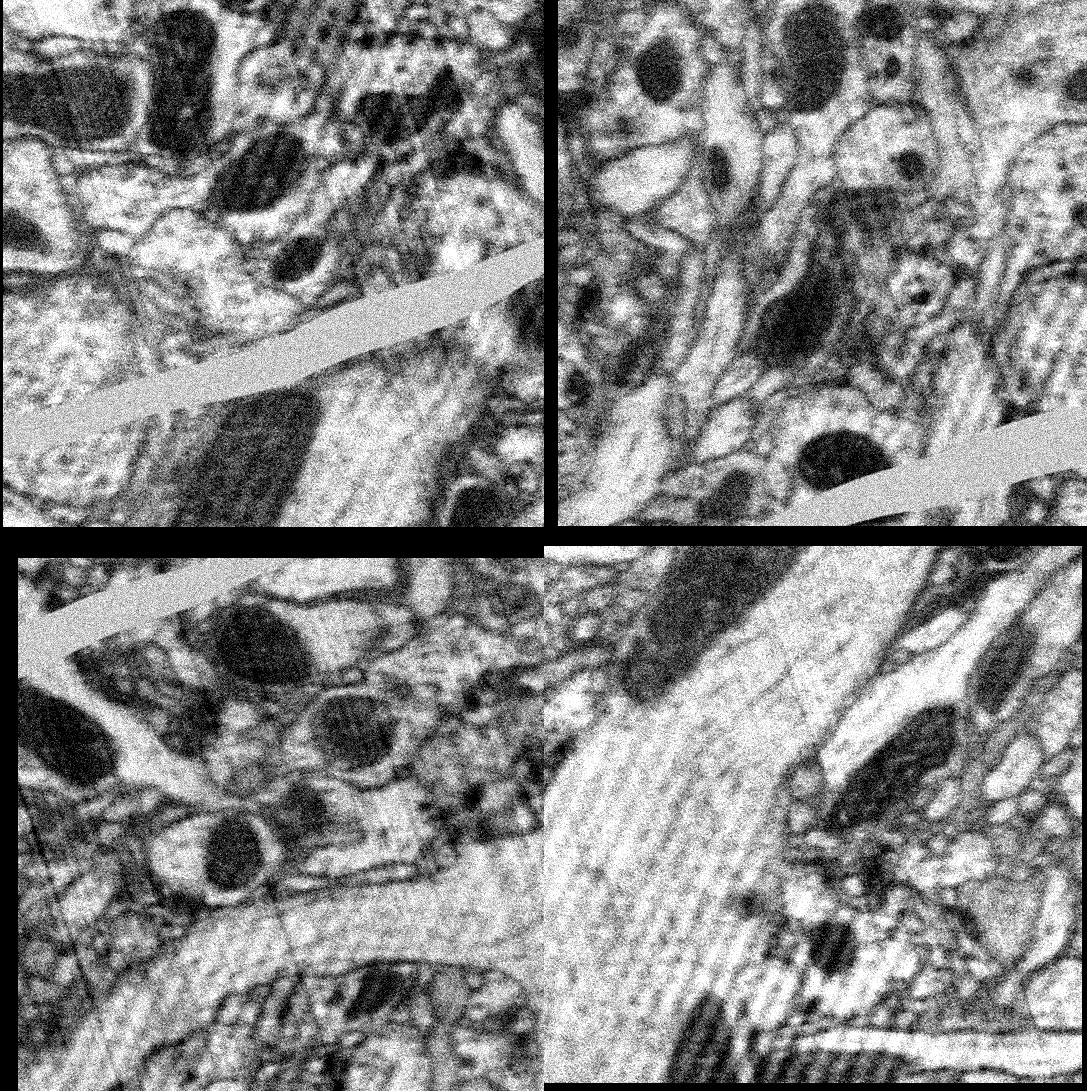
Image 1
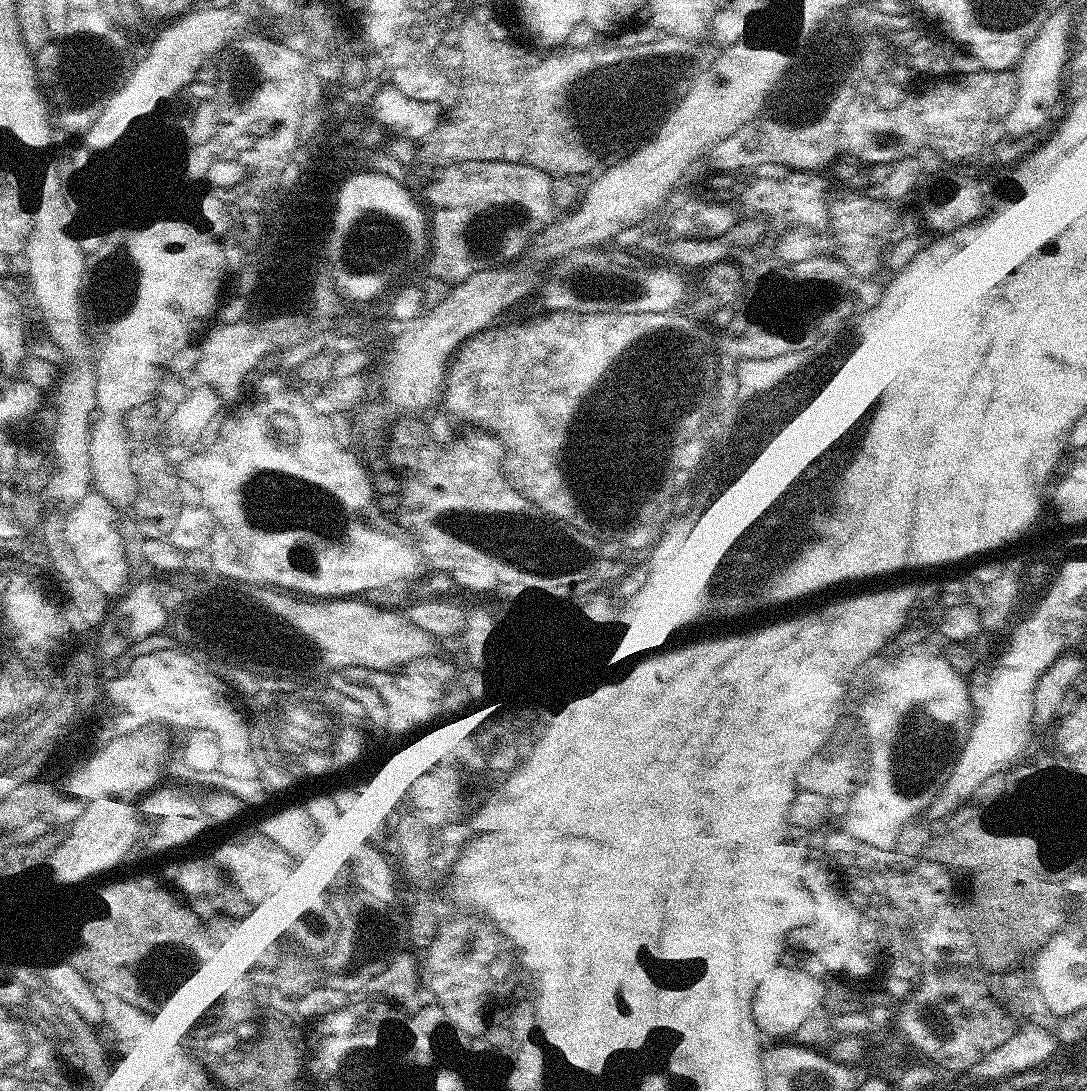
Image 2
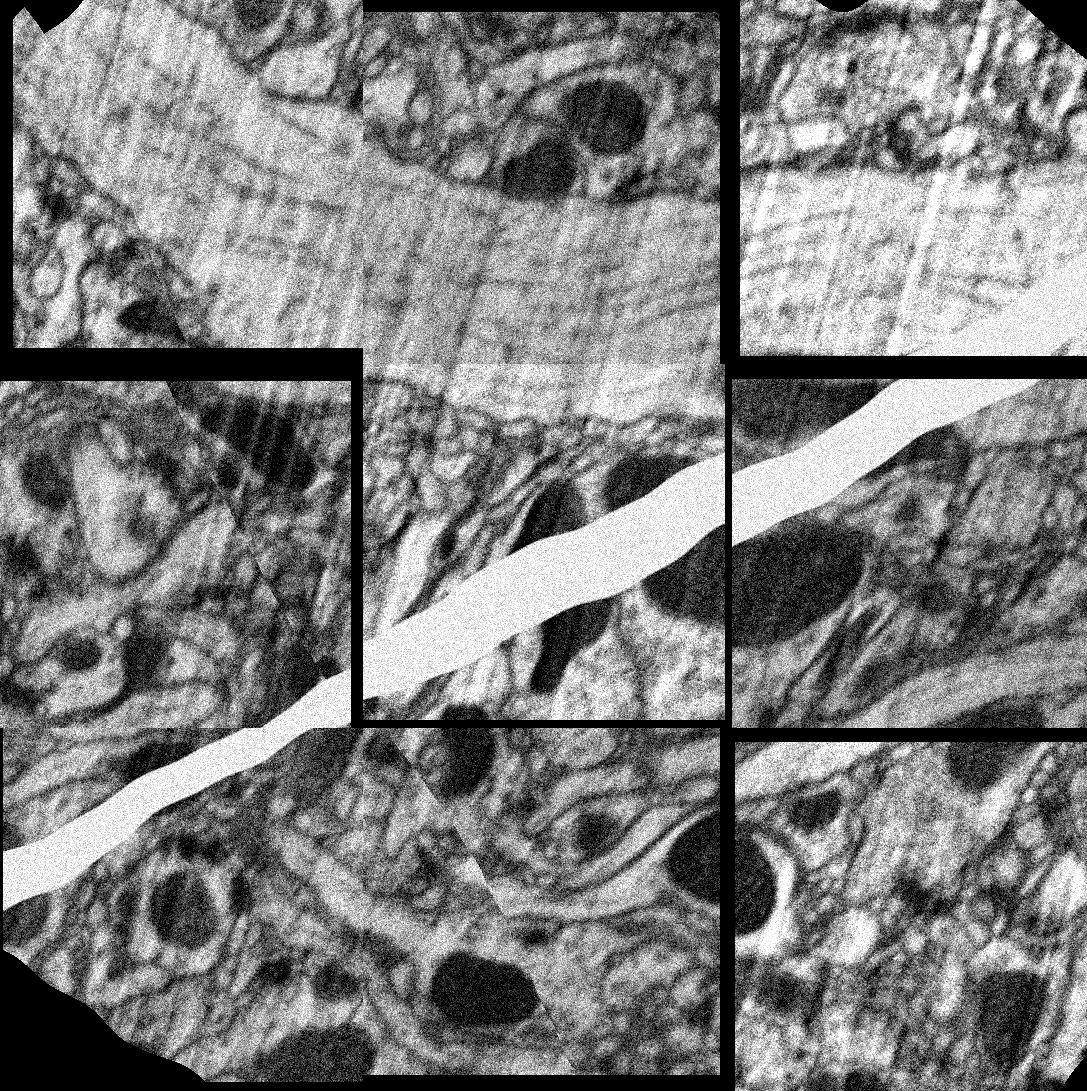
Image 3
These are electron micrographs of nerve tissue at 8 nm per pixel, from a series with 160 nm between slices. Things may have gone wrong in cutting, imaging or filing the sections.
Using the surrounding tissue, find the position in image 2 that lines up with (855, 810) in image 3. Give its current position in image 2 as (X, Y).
(510, 183)

